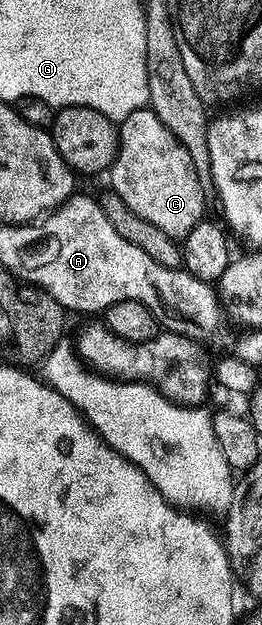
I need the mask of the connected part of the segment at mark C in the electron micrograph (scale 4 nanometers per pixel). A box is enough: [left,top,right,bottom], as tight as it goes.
[108,106,206,240]

